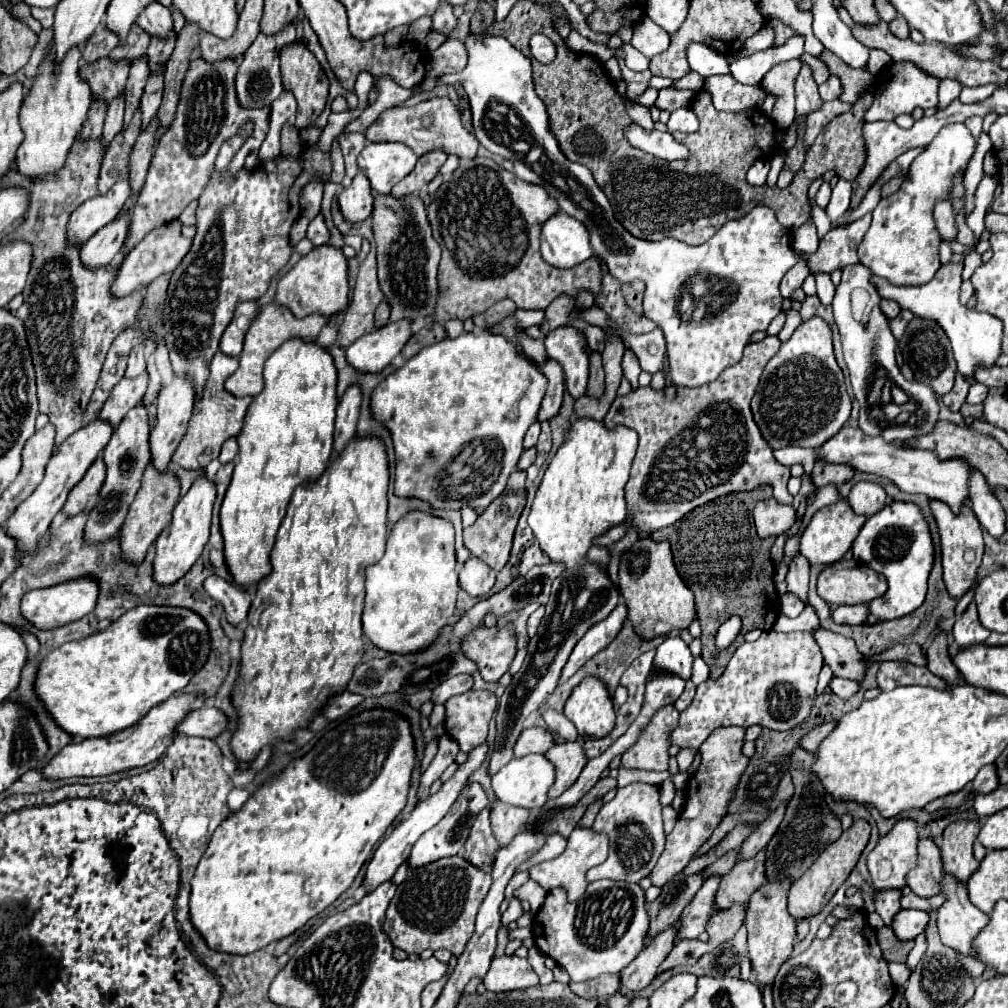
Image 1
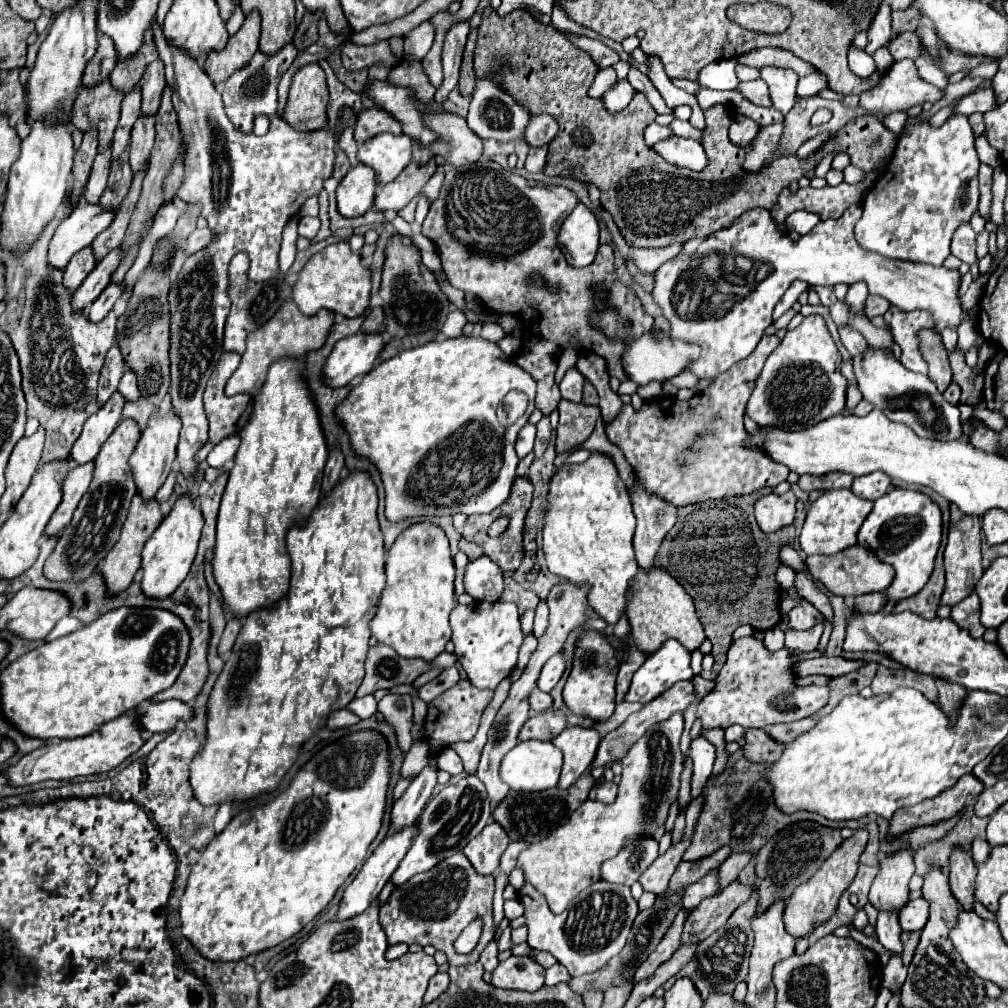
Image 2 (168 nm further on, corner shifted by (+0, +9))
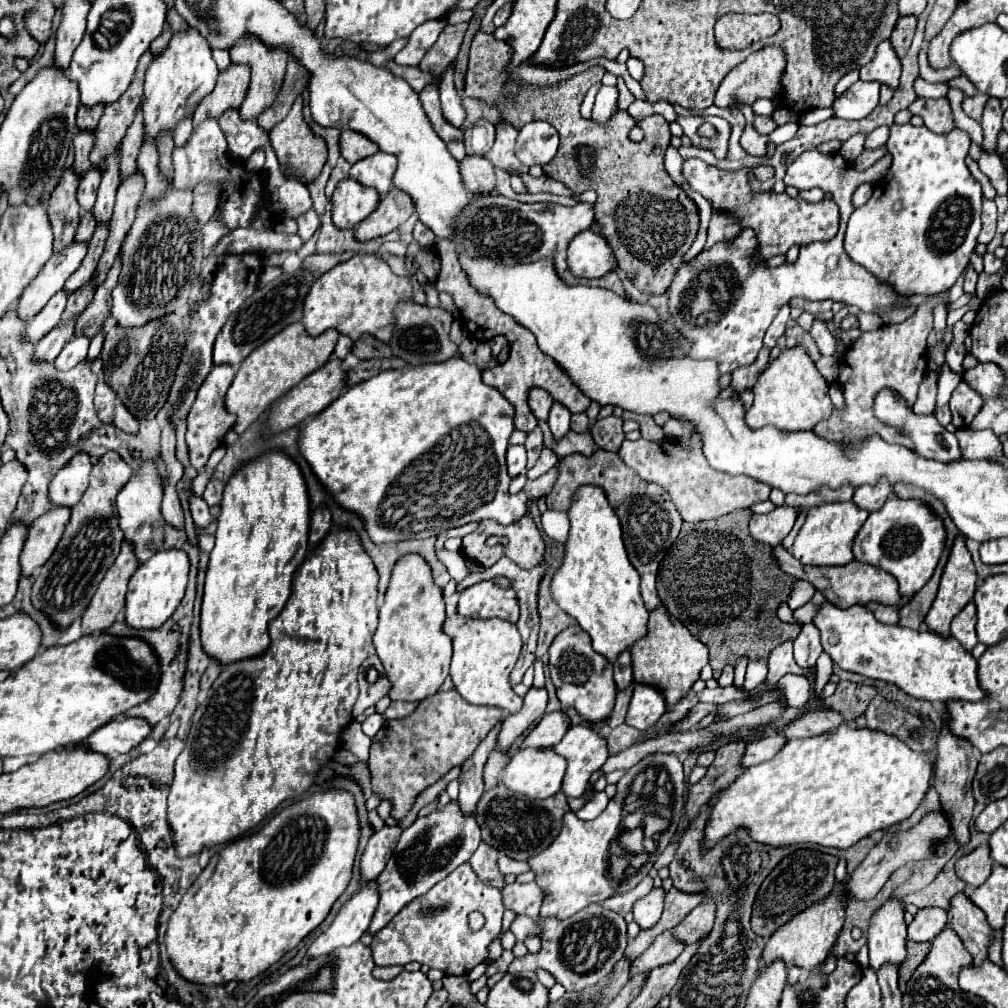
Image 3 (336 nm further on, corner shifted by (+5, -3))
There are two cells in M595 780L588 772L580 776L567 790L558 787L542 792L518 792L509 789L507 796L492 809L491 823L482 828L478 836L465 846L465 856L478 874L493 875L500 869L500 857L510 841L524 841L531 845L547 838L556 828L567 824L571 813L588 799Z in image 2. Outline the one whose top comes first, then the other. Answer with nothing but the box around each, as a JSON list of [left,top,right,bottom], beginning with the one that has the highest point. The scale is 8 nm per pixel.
[[492,772,595,845],[463,821,510,875]]

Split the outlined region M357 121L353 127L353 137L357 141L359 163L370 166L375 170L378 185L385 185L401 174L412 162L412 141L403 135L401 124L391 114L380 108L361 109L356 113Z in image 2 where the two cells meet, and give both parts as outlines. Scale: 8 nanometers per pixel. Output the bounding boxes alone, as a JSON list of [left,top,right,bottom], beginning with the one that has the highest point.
[[353,108,402,145],[358,134,412,185]]

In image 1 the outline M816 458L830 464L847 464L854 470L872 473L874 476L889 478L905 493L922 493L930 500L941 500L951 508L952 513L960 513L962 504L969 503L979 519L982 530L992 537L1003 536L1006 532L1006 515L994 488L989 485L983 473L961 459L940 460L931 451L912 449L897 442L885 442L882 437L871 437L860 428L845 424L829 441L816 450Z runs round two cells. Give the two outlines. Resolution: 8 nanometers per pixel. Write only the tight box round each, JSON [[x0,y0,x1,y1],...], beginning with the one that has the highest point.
[[816,424,970,513],[968,469,1006,537]]

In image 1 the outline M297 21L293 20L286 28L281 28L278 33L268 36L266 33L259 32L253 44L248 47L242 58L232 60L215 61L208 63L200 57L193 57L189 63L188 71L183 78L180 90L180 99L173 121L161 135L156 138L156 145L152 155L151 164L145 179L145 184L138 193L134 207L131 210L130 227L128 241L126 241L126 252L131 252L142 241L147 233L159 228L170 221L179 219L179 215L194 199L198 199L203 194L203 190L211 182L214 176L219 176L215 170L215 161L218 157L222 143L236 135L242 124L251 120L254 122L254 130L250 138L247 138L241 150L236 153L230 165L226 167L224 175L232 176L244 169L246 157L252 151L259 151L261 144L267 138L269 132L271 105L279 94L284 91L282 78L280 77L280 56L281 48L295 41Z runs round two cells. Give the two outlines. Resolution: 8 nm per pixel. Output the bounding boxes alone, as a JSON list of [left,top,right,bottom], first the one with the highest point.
[[236,20,297,108],[126,55,271,253]]

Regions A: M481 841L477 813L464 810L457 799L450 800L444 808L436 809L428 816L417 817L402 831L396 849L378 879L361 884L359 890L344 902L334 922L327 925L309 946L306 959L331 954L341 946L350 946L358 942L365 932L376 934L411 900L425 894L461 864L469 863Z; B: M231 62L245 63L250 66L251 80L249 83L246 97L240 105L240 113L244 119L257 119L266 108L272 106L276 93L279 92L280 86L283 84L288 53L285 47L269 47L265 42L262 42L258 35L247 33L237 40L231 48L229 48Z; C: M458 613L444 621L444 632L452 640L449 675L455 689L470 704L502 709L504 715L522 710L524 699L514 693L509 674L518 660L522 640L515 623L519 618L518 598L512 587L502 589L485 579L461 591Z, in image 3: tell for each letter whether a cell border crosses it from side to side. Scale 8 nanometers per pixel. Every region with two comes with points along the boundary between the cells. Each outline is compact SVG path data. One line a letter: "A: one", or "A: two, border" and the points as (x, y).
A: two, border (377, 880), (379, 899), (373, 911), (373, 916), (369, 921), (367, 931)
B: one
C: two, border (457, 614), (480, 618), (501, 617), (514, 623)

